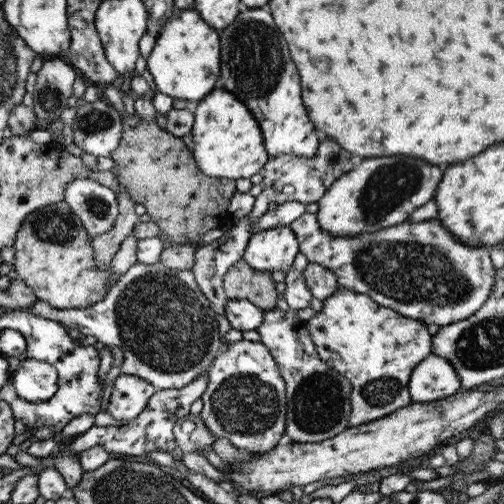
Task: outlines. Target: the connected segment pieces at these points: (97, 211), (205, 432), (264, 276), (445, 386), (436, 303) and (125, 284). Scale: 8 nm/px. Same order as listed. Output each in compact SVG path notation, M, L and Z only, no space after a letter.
M90 178L71 180L64 201L81 218L84 230L92 237L108 232L119 215L114 191Z
M188 414L173 426L175 444L184 454L199 454L200 450L212 446L217 436L204 424L200 414Z
M244 259L224 276L223 290L229 300L248 300L263 312L276 308L278 292L268 272L256 272Z
M428 355L411 372L409 393L414 403L448 398L461 389L456 369L441 356Z
M305 212L300 218L297 218L294 222L289 224L292 232L296 235L299 242L299 252L308 258L310 263L316 263L330 269L336 277L338 277L338 283L340 287L358 292L368 296L371 300L374 300L379 306L390 308L394 312L398 312L400 316L406 316L413 320L420 320L427 325L438 324L443 327L450 323L455 323L460 320L468 319L473 316L482 308L483 304L486 304L494 284L496 284L496 272L493 262L491 261L491 251L488 247L477 247L476 245L465 245L461 243L448 229L440 222L440 219L436 216L433 219L425 220L424 222L412 222L410 220L396 224L388 228L377 230L376 232L360 233L358 236L332 236L321 228L317 213Z
M137 260L136 264L110 288L106 297L89 308L58 310L50 307L48 302L37 299L32 306L28 306L27 312L54 320L64 326L71 326L86 337L93 336L106 348L111 346L120 348L124 353L121 372L140 377L159 390L186 386L199 374L206 373L212 366L213 360L224 349L217 315L210 301L200 291L192 270L168 269L160 262L144 264Z

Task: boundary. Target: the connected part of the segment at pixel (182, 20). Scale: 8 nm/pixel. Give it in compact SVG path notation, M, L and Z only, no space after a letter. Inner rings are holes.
M178 9L166 21L147 58L157 92L180 100L201 101L220 78L220 36L195 9Z

